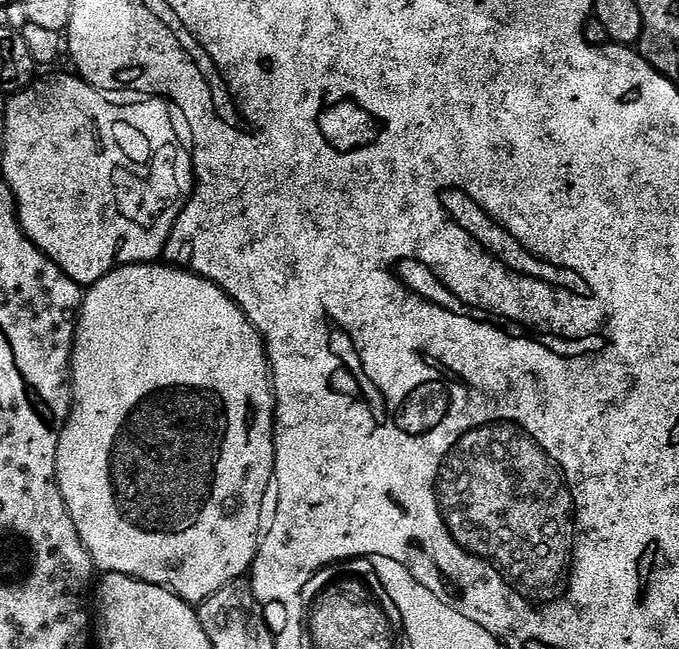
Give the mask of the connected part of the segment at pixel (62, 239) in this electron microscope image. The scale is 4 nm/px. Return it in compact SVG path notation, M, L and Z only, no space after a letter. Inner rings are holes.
M75 74L48 76L45 80L36 78L27 88L11 93L7 100L8 105L4 108L4 168L2 168L2 175L8 179L12 196L16 199L16 214L20 221L20 229L23 230L32 245L55 262L75 284L81 286L97 284L106 273L117 267L118 260L120 264L146 264L159 261L168 231L176 225L176 220L180 216L180 204L190 189L194 187L192 167L187 161L187 157L184 156L184 152L178 151L176 136L172 136L172 126L168 124L168 115L165 114L164 108L160 108L160 104L140 104L140 108L117 110L104 104L104 100L100 100L100 96L96 96L96 92L92 92L92 88L86 86L83 78ZM120 116L136 116L136 120L140 120L140 128L144 128L144 136L148 136L148 140L152 140L152 152L156 152L156 156L152 156L152 168L148 168L148 172L136 172L136 168L132 168L132 160L124 160L124 152L120 152L120 144L116 144L116 136L112 136L112 124L116 124L116 120L120 120Z

